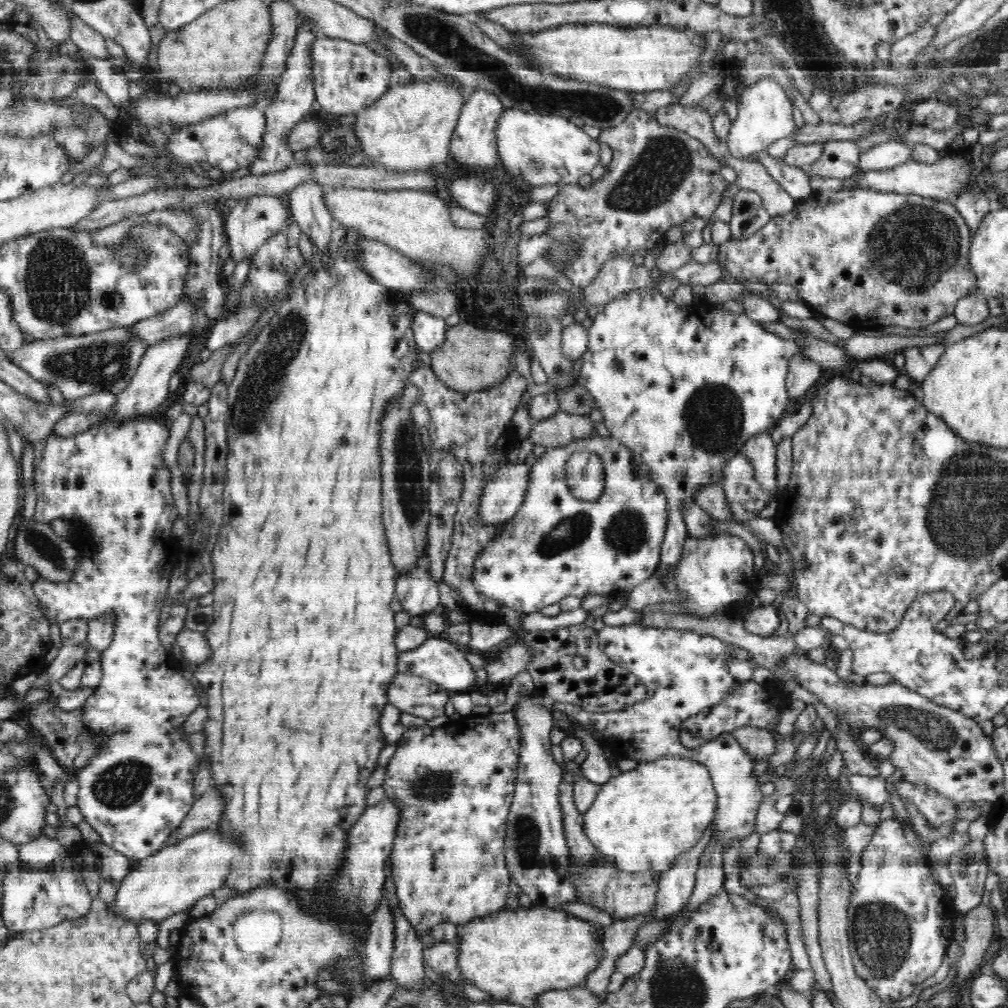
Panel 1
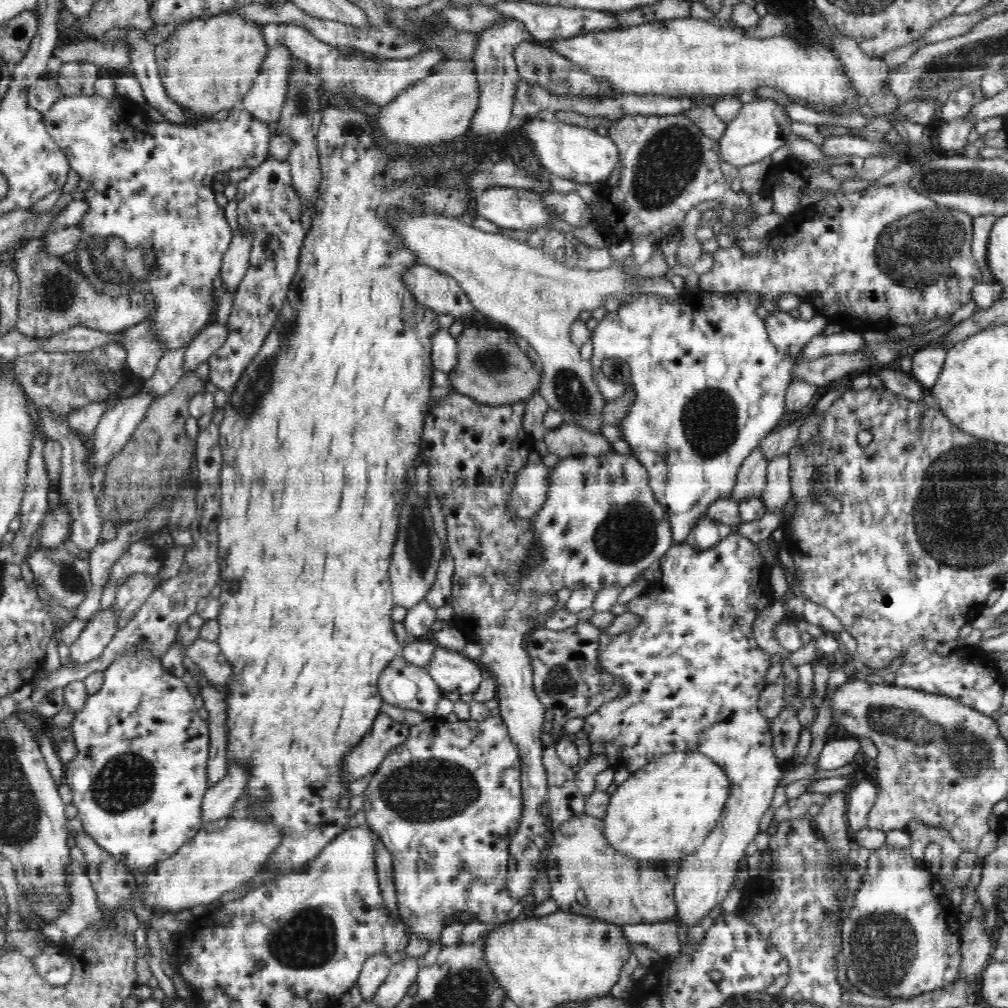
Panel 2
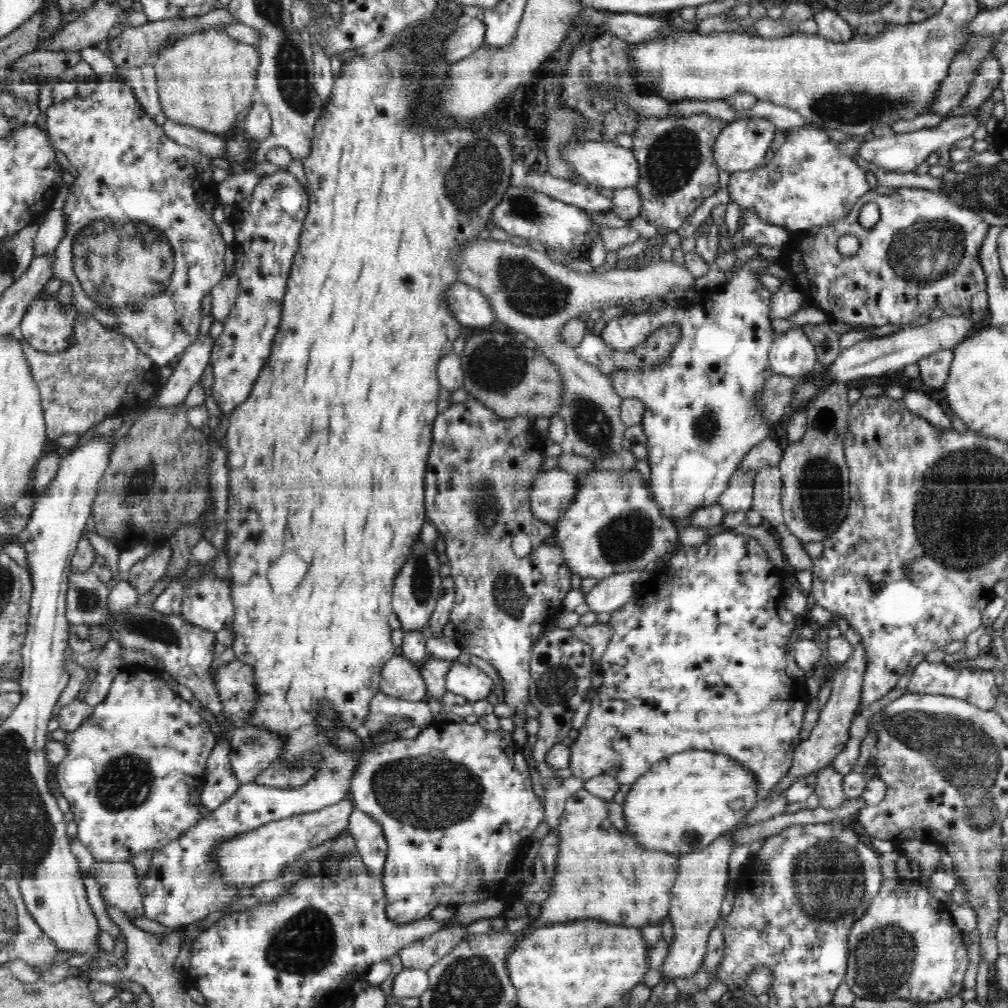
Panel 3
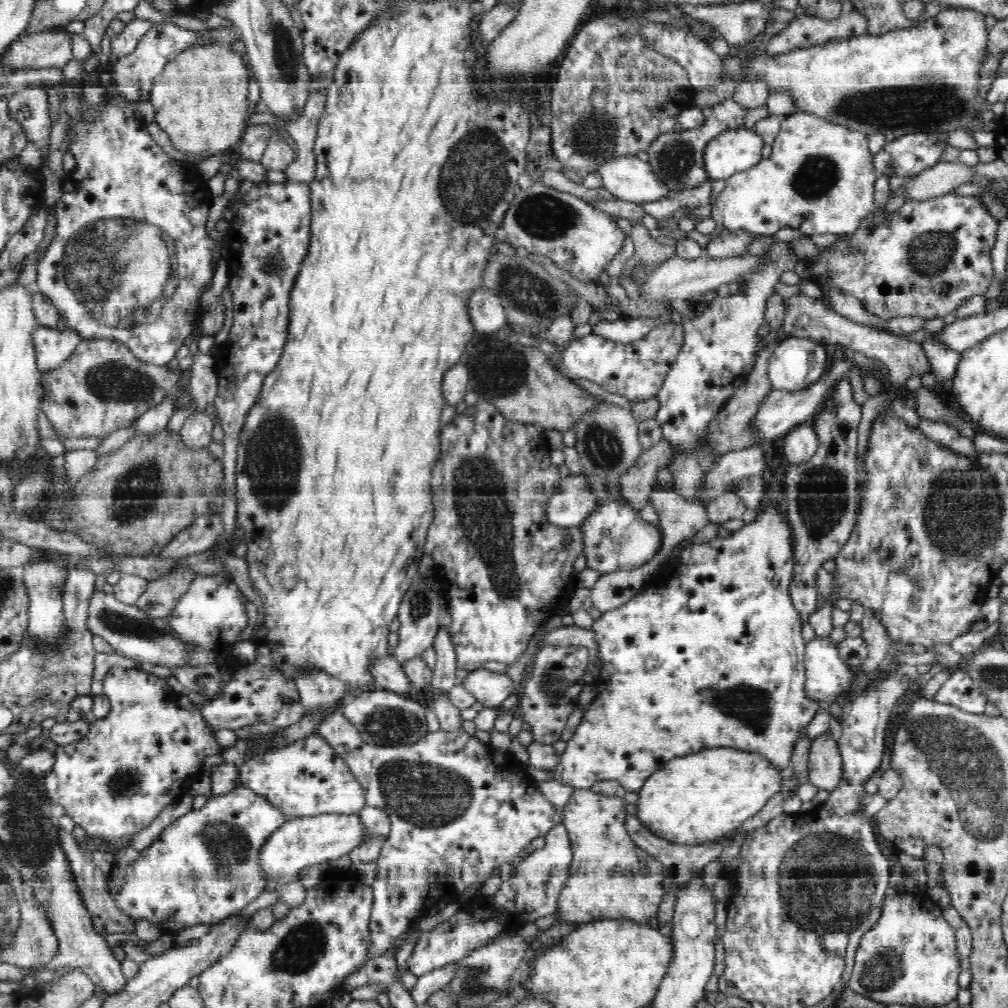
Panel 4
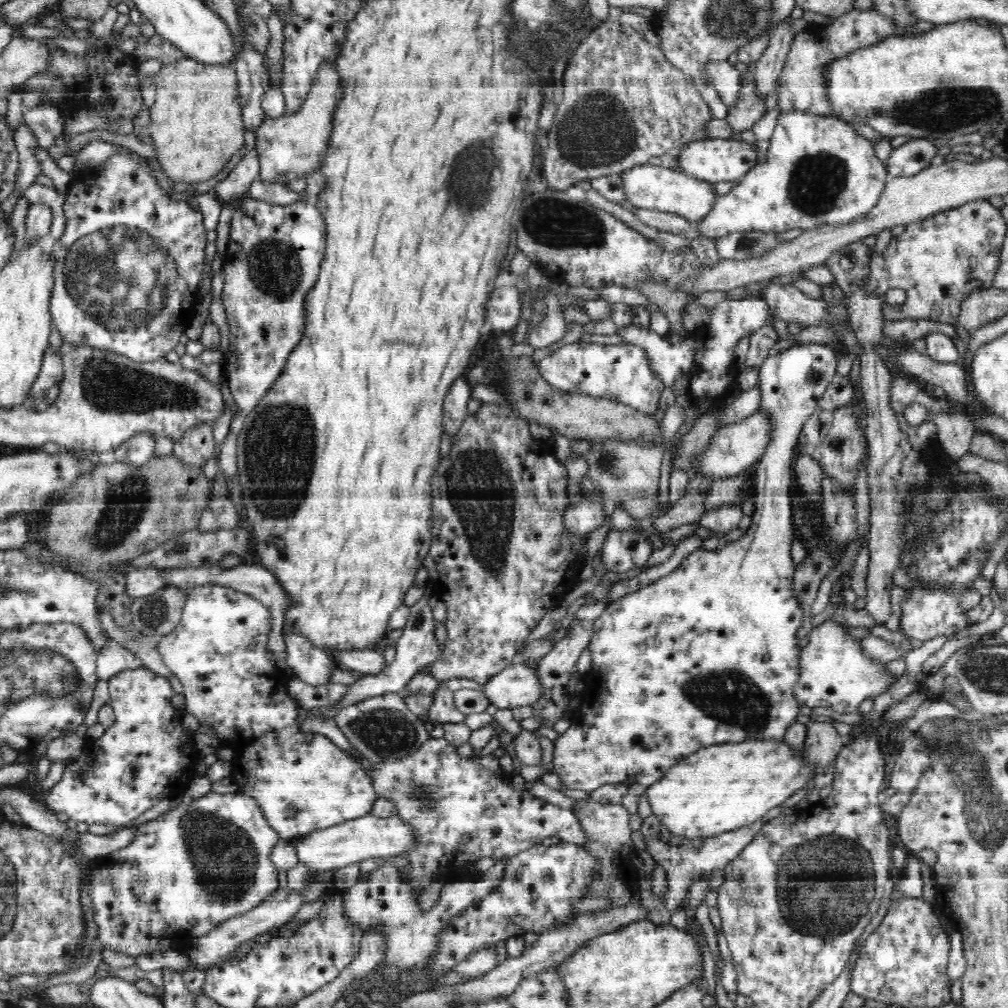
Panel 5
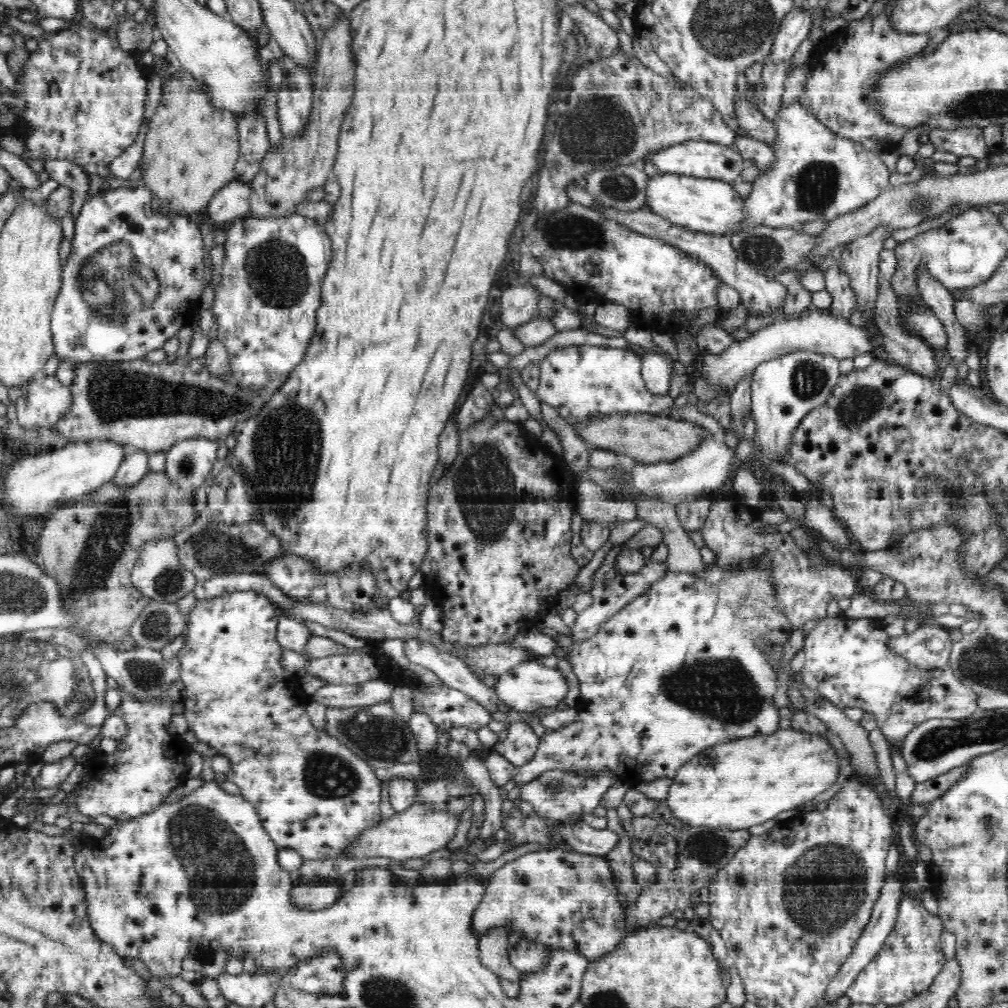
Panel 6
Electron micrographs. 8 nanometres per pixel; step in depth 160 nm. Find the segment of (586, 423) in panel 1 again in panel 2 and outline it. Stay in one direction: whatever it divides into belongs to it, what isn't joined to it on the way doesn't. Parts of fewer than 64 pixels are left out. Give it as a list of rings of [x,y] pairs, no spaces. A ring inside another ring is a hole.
[[[562,423],[558,428],[549,429],[543,437],[547,449],[559,457],[598,456],[612,449],[612,443],[602,434],[589,434],[578,426]]]

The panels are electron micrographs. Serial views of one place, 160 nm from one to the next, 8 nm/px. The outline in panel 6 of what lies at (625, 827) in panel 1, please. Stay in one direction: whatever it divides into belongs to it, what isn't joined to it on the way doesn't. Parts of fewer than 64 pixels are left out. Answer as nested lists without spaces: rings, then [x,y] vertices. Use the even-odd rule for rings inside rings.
[[[778,729],[776,732],[770,733],[769,735],[749,736],[745,739],[728,741],[715,745],[714,747],[706,748],[705,751],[698,752],[697,756],[688,760],[684,767],[680,767],[675,772],[675,775],[671,778],[672,784],[669,787],[668,796],[664,803],[670,809],[671,815],[674,818],[677,818],[681,822],[682,826],[704,826],[728,830],[748,829],[751,826],[763,824],[768,820],[775,819],[776,816],[778,816],[780,812],[784,812],[784,810],[796,808],[796,806],[800,806],[800,804],[804,804],[804,802],[808,802],[808,800],[812,801],[814,796],[818,796],[818,794],[820,794],[820,792],[824,792],[830,784],[834,784],[834,782],[836,782],[836,776],[838,776],[838,756],[836,756],[834,748],[828,744],[828,740],[818,738],[817,733],[802,734],[800,729]]]

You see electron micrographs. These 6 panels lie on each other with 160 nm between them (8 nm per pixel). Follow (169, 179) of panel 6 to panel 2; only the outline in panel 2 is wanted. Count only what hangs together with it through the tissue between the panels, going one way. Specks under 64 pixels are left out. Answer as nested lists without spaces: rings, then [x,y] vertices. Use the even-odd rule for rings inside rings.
[[[218,14],[211,15],[208,18],[197,18],[188,22],[188,24],[184,24],[182,28],[178,28],[172,36],[168,36],[166,40],[158,42],[155,45],[155,59],[158,64],[159,69],[159,78],[162,80],[162,84],[164,89],[166,89],[167,98],[170,98],[171,102],[178,103],[178,106],[182,106],[184,110],[186,110],[191,116],[195,112],[199,114],[207,113],[215,113],[220,112],[220,110],[229,110],[236,106],[240,106],[242,104],[242,100],[246,96],[246,93],[250,90],[250,87],[253,86],[253,80],[256,79],[261,74],[262,64],[265,63],[265,57],[269,52],[270,48],[267,46],[265,42],[265,37],[263,34],[263,26],[260,24],[255,24],[254,22],[249,22],[246,18],[241,18],[241,14]]]

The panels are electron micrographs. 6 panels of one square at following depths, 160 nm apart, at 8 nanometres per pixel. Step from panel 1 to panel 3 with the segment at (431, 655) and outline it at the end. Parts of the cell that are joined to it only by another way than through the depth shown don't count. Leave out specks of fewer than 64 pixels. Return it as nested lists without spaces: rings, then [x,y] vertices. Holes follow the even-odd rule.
[[[458,660],[446,673],[445,683],[448,692],[466,696],[473,703],[486,699],[490,691],[495,689],[494,681],[482,669],[470,662],[465,665]]]

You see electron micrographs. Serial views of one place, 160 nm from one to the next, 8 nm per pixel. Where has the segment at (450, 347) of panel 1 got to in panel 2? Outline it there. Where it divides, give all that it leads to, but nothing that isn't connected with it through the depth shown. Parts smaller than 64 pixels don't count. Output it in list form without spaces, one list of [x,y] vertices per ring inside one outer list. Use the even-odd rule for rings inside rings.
[[[466,328],[458,337],[457,361],[447,374],[454,391],[472,397],[490,407],[508,406],[516,400],[528,400],[542,380],[540,363],[534,363],[520,350],[509,330]]]

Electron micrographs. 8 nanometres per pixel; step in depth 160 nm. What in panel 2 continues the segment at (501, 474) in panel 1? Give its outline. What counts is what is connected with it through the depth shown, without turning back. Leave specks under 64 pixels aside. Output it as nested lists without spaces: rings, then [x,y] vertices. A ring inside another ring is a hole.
[[[533,463],[524,466],[523,470],[516,473],[514,488],[510,490],[508,511],[516,513],[522,519],[532,521],[534,514],[546,504],[550,488],[550,468],[544,463]]]

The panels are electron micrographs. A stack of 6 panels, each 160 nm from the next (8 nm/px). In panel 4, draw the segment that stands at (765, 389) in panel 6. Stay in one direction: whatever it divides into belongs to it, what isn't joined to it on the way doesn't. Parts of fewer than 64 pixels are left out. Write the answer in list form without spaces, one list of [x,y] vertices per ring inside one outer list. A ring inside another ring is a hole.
[[[788,337],[774,348],[768,362],[771,388],[778,391],[800,392],[814,386],[829,368],[833,353],[831,349],[809,338]],[[768,502],[769,505],[765,504],[761,510],[758,512],[756,520],[750,524],[746,524],[733,532],[728,538],[714,538],[710,542],[704,542],[704,544],[691,544],[688,548],[685,548],[680,554],[679,558],[671,561],[667,566],[660,568],[648,581],[645,581],[645,585],[642,590],[638,593],[635,593],[630,600],[626,602],[623,606],[616,608],[615,610],[602,613],[600,619],[593,623],[591,629],[594,631],[594,640],[598,643],[599,646],[599,658],[601,660],[601,669],[596,683],[594,683],[594,690],[596,691],[596,696],[594,701],[583,714],[580,723],[576,727],[573,737],[568,740],[567,748],[562,754],[558,766],[554,768],[553,779],[562,784],[567,784],[568,786],[573,786],[575,789],[590,789],[594,783],[600,783],[605,780],[617,780],[624,788],[625,792],[637,792],[642,788],[642,785],[645,783],[645,780],[649,776],[653,775],[654,771],[660,771],[666,763],[670,762],[672,759],[676,759],[680,756],[687,756],[695,754],[705,750],[706,748],[734,748],[734,749],[744,749],[749,750],[750,752],[761,754],[765,756],[767,760],[773,762],[773,764],[780,765],[781,768],[787,768],[790,766],[790,761],[792,759],[796,741],[799,739],[800,730],[804,728],[807,724],[810,724],[813,716],[816,714],[819,706],[816,703],[812,703],[810,699],[806,698],[805,690],[805,666],[804,666],[804,651],[806,646],[806,641],[802,637],[802,624],[805,620],[805,616],[798,613],[798,610],[794,609],[793,600],[791,599],[789,593],[789,586],[793,579],[793,568],[794,568],[794,552],[792,552],[793,538],[793,529],[790,528],[789,518],[786,518],[786,513],[782,512],[777,505],[777,503]]]

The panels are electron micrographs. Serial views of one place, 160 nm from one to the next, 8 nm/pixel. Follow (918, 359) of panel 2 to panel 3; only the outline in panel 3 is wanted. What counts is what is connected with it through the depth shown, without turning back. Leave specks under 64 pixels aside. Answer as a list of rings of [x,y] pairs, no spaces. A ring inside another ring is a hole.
[[[940,349],[918,360],[920,378],[925,386],[942,389],[953,361],[953,349]]]

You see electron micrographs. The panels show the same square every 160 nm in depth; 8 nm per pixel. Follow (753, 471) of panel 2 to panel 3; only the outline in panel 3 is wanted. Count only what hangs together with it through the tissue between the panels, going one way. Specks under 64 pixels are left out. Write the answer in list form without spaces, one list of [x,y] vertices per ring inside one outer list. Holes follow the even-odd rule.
[[[737,471],[733,474],[728,489],[723,492],[718,502],[725,515],[751,510],[756,473]]]

